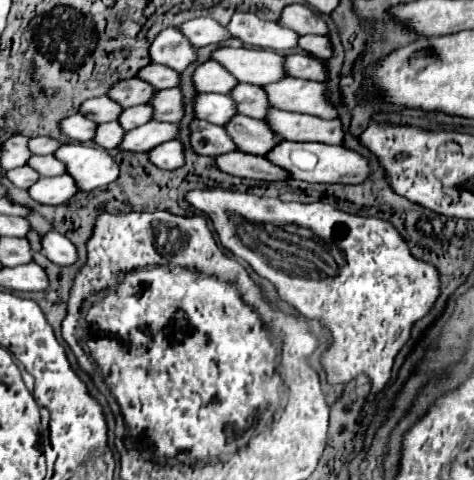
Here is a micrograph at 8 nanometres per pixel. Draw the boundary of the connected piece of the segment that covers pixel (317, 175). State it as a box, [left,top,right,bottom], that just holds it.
[267,142,371,184]

